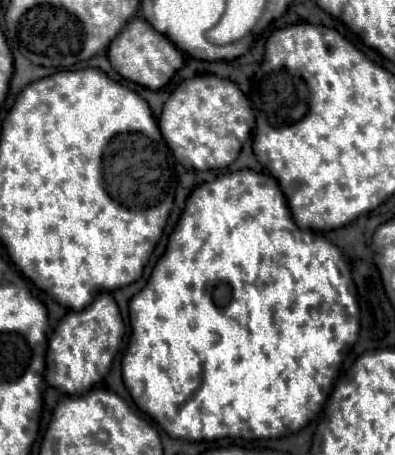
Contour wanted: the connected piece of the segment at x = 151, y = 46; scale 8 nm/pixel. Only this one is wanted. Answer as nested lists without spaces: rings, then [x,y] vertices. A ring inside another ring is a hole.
[[[135,17],[111,41],[109,61],[111,61],[111,67],[121,77],[125,77],[125,79],[129,79],[133,83],[139,83],[139,85],[143,85],[147,89],[161,89],[175,75],[175,71],[181,69],[185,57],[171,41],[167,41],[167,37],[163,37],[161,33],[155,33],[155,29],[151,29],[151,25],[145,19]]]

